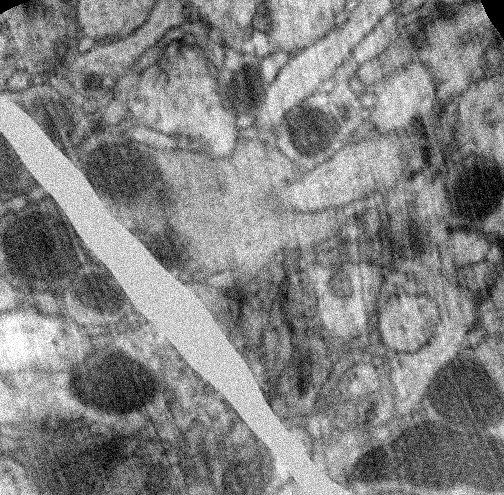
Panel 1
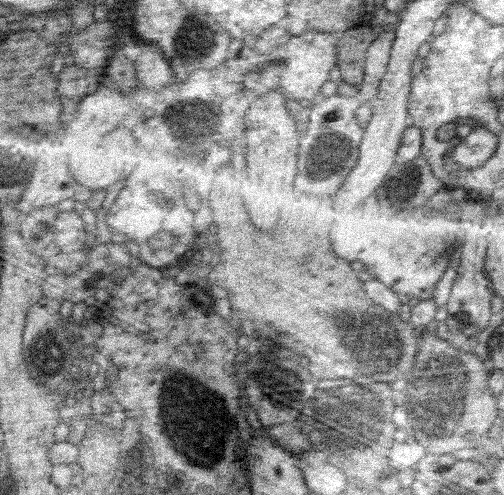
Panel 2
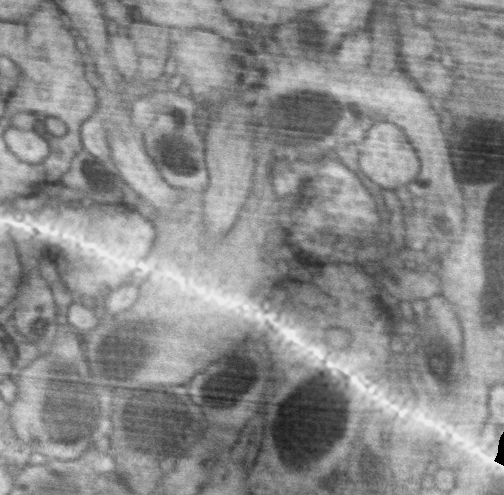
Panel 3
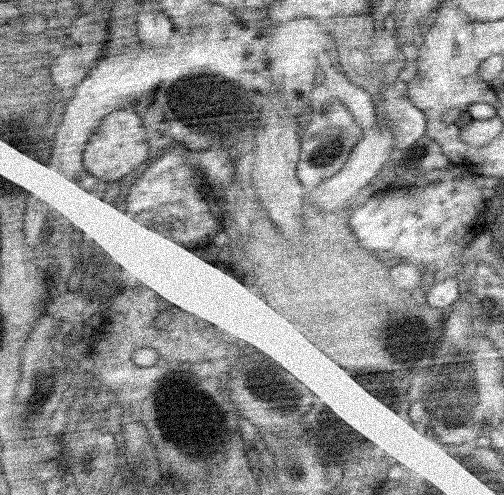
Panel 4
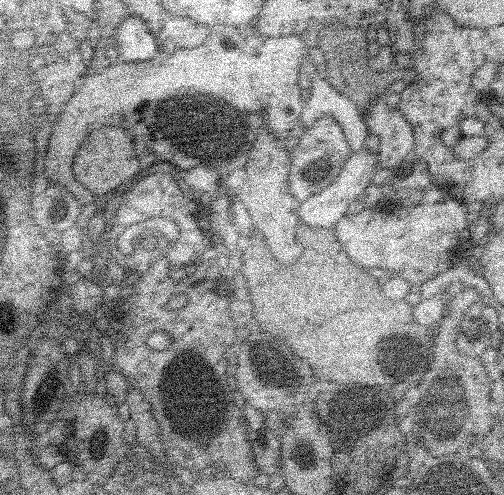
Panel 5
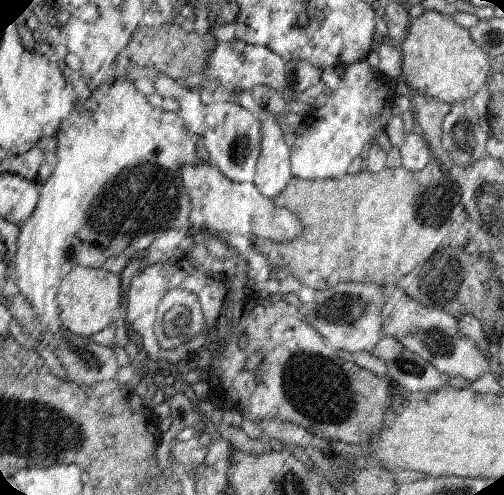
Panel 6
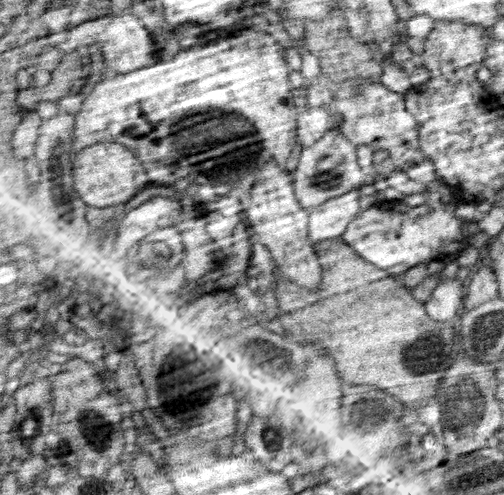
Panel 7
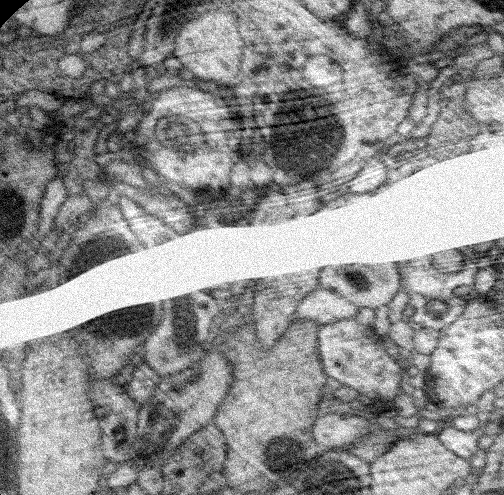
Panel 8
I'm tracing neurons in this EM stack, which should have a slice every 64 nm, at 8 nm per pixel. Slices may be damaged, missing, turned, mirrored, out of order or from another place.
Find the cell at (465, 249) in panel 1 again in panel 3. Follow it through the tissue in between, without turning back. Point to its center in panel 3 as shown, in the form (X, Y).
(355, 52)

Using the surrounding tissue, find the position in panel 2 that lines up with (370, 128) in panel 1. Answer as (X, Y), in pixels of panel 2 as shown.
(303, 103)

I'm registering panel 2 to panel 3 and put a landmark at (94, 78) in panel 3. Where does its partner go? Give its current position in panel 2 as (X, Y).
(409, 83)

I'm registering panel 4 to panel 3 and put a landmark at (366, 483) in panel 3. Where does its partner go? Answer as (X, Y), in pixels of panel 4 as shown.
(139, 488)

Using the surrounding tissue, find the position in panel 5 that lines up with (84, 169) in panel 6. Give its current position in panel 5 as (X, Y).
(199, 70)

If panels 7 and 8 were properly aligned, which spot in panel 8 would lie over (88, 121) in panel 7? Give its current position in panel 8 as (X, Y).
(242, 2)

